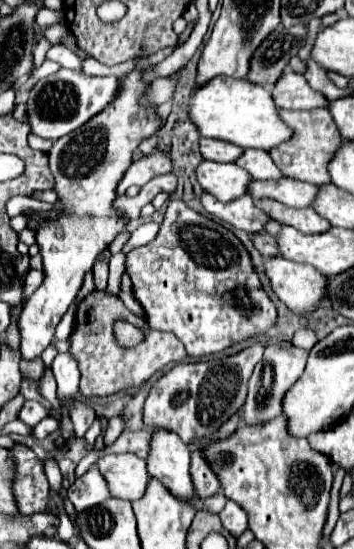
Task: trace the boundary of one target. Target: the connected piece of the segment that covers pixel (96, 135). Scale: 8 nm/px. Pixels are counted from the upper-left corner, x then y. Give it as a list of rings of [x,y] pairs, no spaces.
[[[135,69],[121,79],[121,91],[113,105],[103,113],[87,121],[77,131],[57,139],[49,149],[49,165],[55,175],[55,191],[59,195],[59,207],[67,211],[65,217],[57,221],[43,221],[37,233],[37,245],[43,255],[43,285],[25,301],[17,329],[21,329],[21,357],[27,361],[37,359],[53,341],[55,327],[75,301],[77,291],[81,289],[83,275],[89,271],[101,253],[101,249],[113,241],[127,219],[117,219],[113,211],[115,189],[123,173],[133,163],[133,153],[139,143],[155,135],[159,121],[155,119],[155,109],[141,107],[139,95],[147,89],[141,81],[143,71]]]

